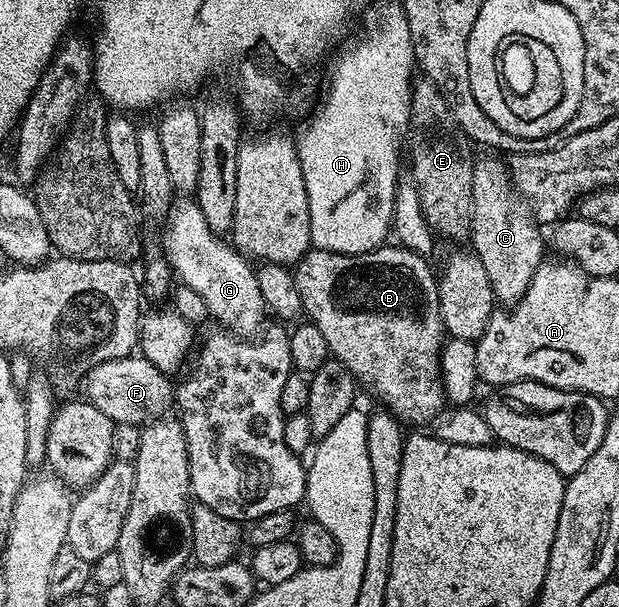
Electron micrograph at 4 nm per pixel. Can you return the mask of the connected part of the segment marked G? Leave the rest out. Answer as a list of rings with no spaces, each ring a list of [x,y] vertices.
[[[178,200],[167,214],[168,221],[169,230],[162,235],[161,245],[174,278],[206,301],[209,316],[214,322],[217,320],[218,326],[234,335],[256,334],[266,324],[267,310],[257,286],[254,266],[232,244],[224,245],[221,242],[224,240],[207,227],[207,219],[203,219],[196,200]]]

